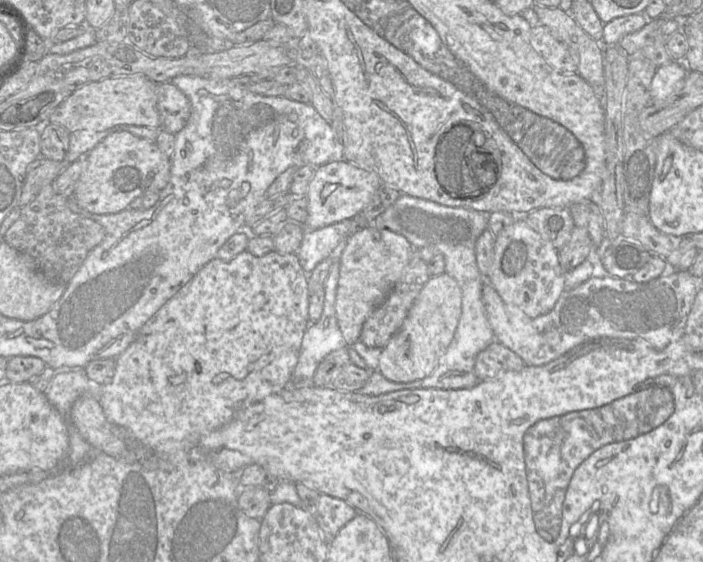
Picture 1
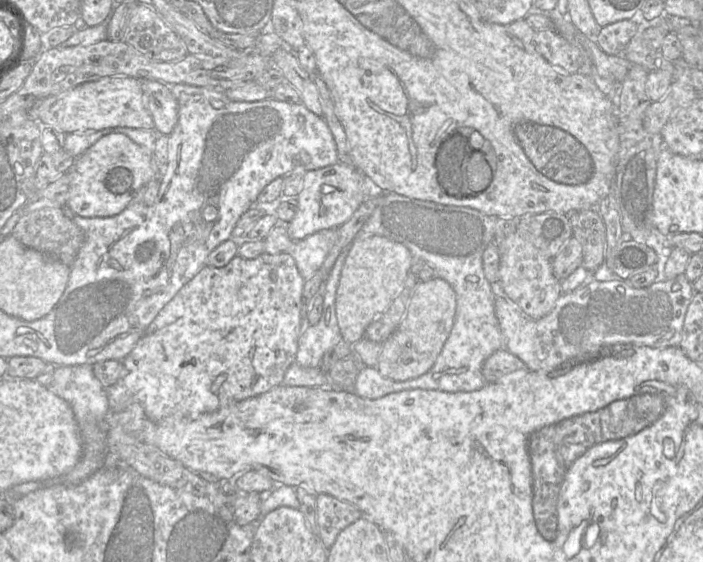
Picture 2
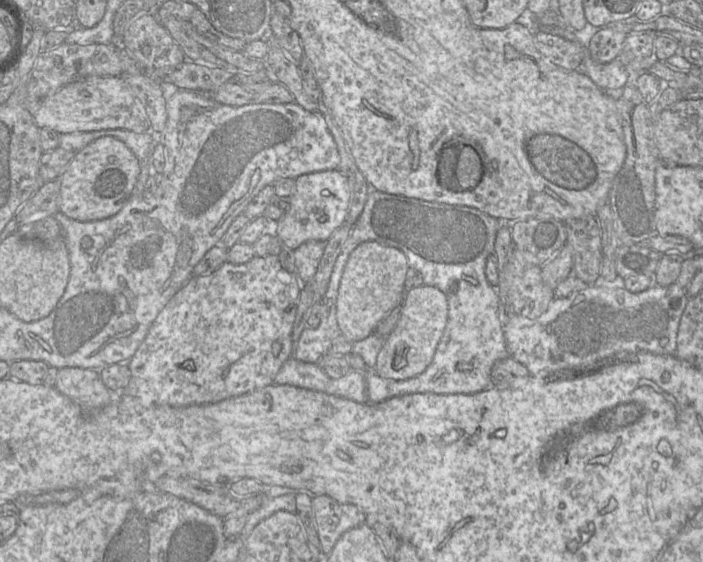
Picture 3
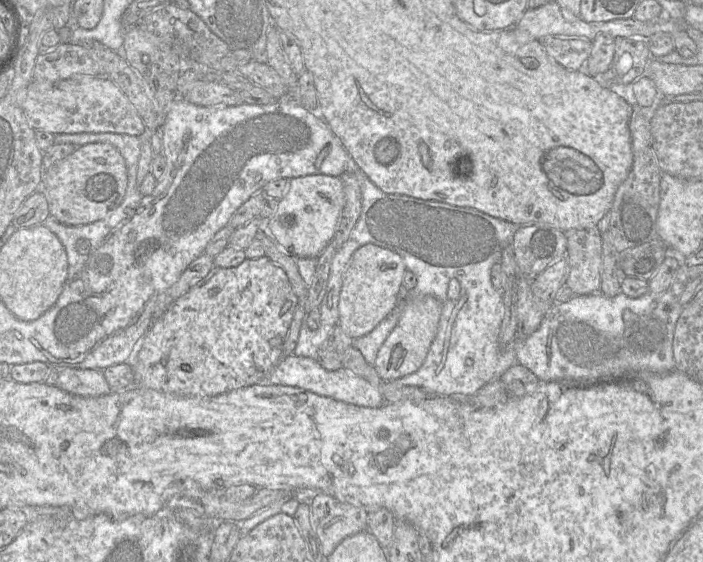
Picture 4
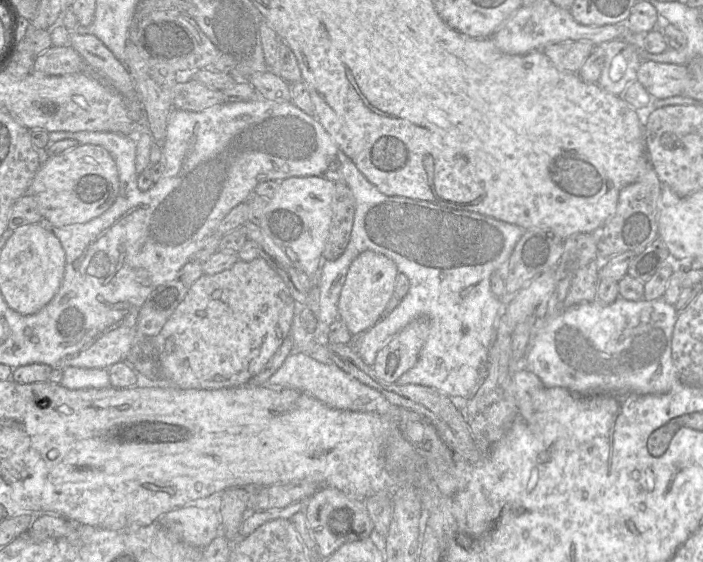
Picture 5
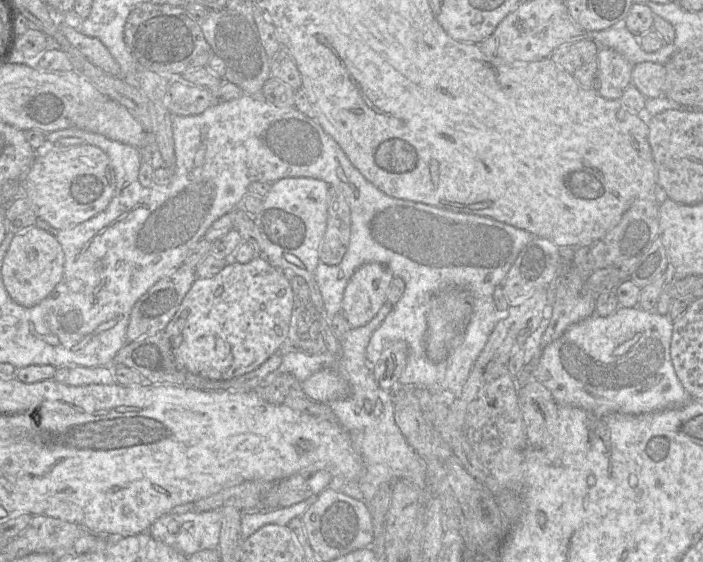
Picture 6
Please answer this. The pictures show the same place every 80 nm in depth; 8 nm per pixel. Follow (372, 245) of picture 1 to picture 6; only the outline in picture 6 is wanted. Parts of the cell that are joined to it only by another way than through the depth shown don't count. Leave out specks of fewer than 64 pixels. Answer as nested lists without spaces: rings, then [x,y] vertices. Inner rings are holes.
[[[371,262],[359,267],[343,295],[342,313],[351,328],[370,322],[387,301],[393,274],[384,265]]]

